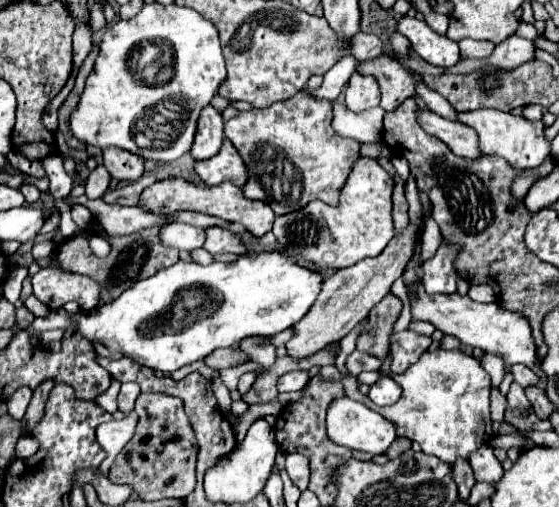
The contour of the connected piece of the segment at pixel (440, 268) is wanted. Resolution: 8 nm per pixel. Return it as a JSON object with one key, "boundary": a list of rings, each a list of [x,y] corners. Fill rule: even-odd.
{"boundary":[[[441,244],[437,254],[431,260],[423,262],[423,284],[427,294],[451,294],[457,290],[457,272],[453,268],[457,252],[457,246]]]}

